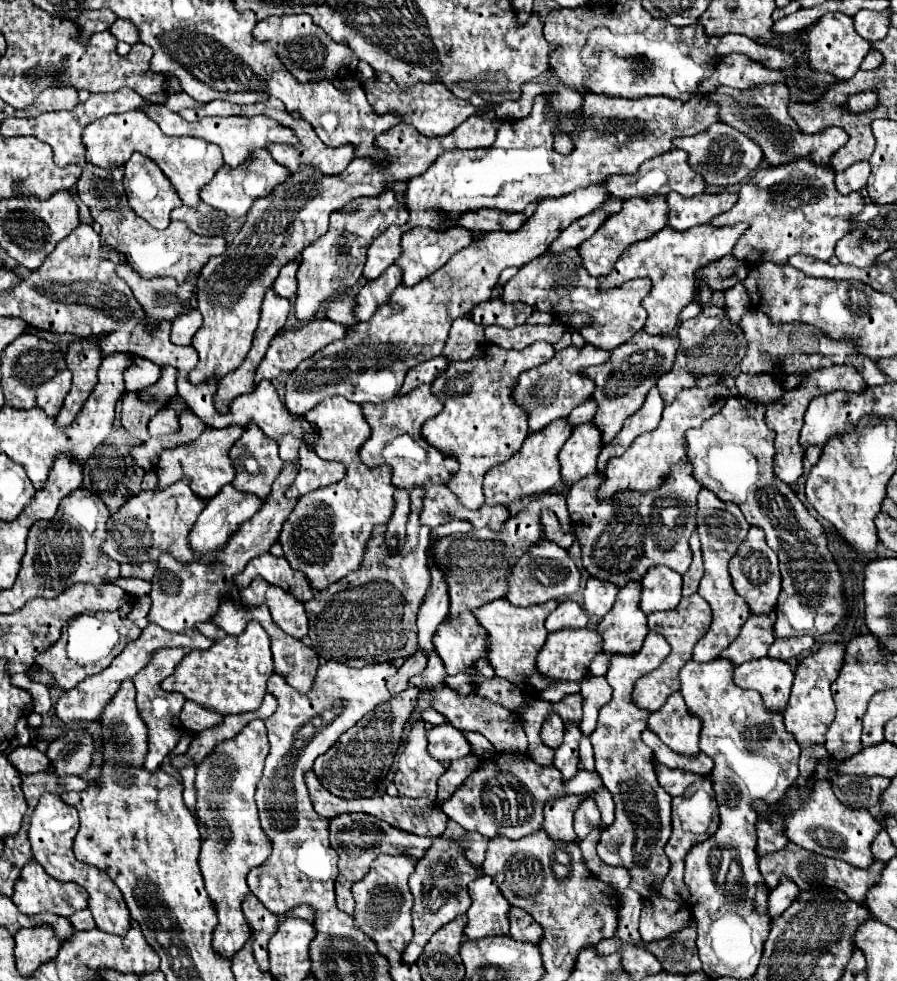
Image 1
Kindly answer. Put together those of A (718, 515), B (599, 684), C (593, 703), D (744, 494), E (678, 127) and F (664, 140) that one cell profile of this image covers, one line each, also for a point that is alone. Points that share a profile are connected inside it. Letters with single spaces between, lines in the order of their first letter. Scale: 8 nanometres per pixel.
A
B C
D
E F

